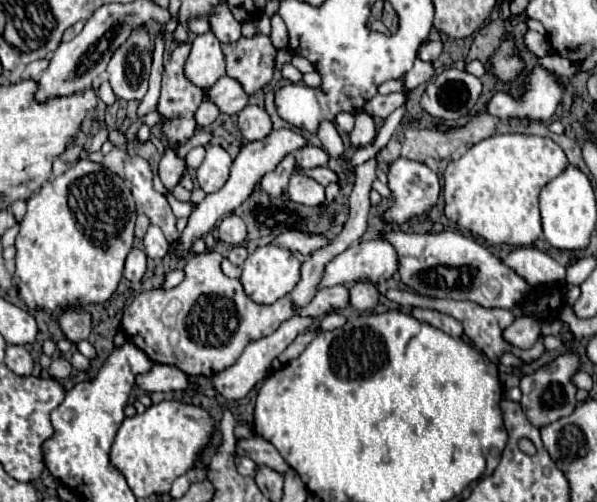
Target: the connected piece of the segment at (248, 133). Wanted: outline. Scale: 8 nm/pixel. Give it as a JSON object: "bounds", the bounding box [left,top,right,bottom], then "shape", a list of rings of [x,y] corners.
{"bounds":[238,105,272,141],"shape":[[[246,105],[238,113],[238,127],[246,141],[260,141],[272,131],[268,113],[258,105]]]}

